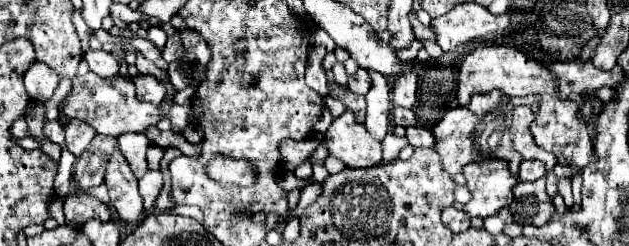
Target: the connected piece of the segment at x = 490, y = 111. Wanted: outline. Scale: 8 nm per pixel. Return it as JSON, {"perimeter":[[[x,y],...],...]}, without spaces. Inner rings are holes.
{"perimeter":[[[485,93],[471,97],[471,103],[465,107],[449,109],[431,129],[435,137],[433,149],[439,153],[443,169],[449,175],[461,173],[461,169],[469,163],[487,161],[487,159],[501,159],[507,161],[513,175],[519,173],[521,155],[513,149],[513,141],[509,137],[509,125],[511,125],[511,113],[513,107],[497,107],[499,93]]]}

